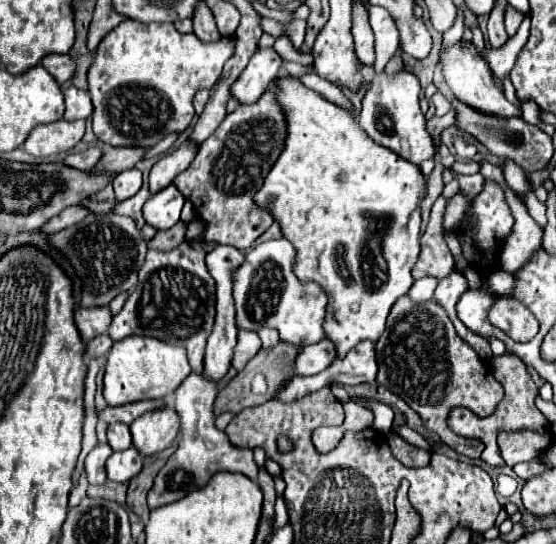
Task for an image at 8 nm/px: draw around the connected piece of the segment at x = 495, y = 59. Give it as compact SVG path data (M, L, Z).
M525 16L521 26L519 26L519 30L517 30L517 34L511 36L501 48L485 50L485 57L489 58L491 70L495 76L503 80L504 95L515 106L520 106L520 102L517 99L515 88L510 79L510 71L515 64L519 52L521 52L521 46L527 42L527 38L529 38L529 18Z

